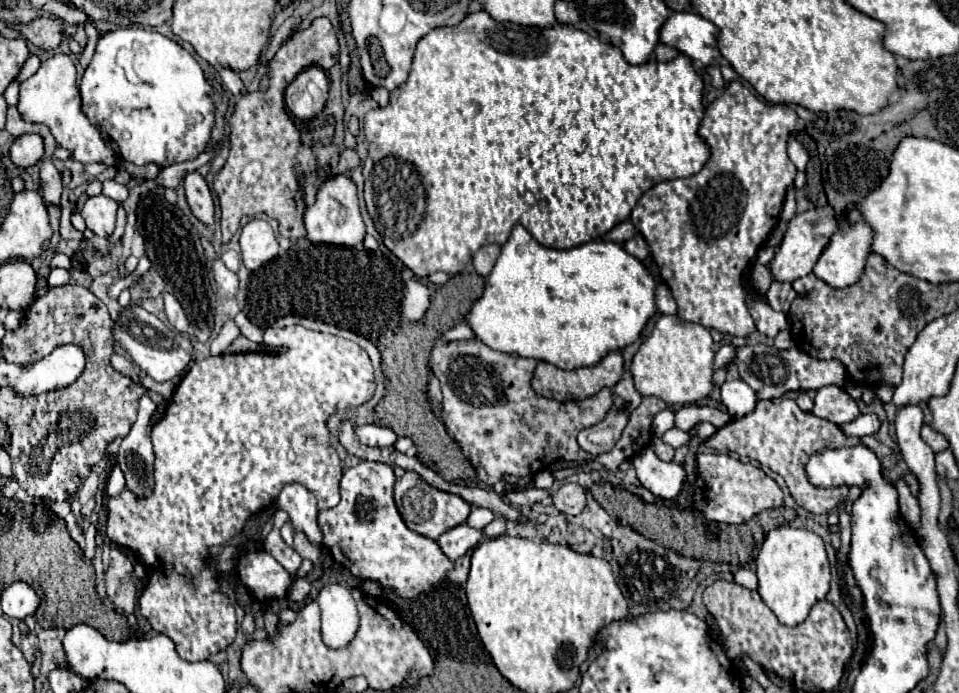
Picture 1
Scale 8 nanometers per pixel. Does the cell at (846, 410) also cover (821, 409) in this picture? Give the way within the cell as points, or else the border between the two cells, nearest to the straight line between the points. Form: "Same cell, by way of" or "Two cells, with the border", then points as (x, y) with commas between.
Same cell, by way of (838, 405)

